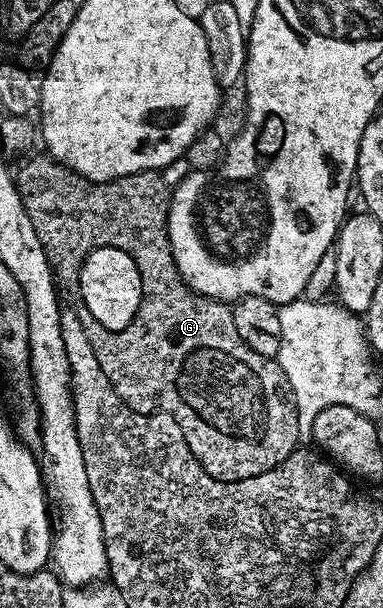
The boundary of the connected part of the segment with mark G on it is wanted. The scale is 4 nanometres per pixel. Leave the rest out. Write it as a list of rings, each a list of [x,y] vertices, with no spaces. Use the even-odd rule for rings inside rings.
[[[34,154],[25,172],[19,175],[17,192],[21,195],[23,209],[27,209],[27,217],[31,217],[31,225],[35,225],[35,233],[39,233],[49,262],[55,268],[56,278],[62,284],[76,284],[86,257],[97,247],[125,250],[142,274],[142,303],[137,316],[125,329],[109,331],[88,313],[81,315],[81,323],[99,357],[99,365],[103,365],[117,396],[132,411],[170,415],[183,429],[187,445],[201,462],[201,467],[222,483],[237,483],[278,467],[289,454],[298,450],[301,439],[289,383],[276,358],[255,353],[255,349],[239,337],[233,309],[228,302],[198,295],[185,284],[169,240],[171,188],[164,183],[162,172],[140,171],[96,183],[48,154],[40,154]]]

